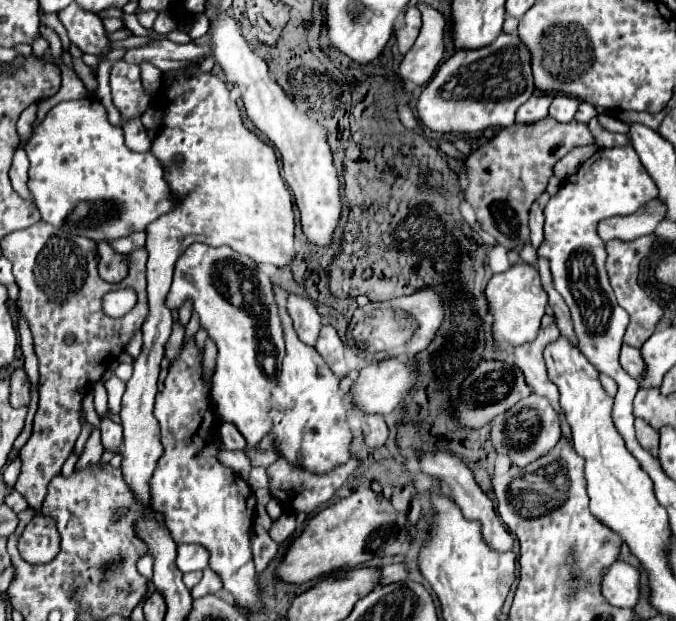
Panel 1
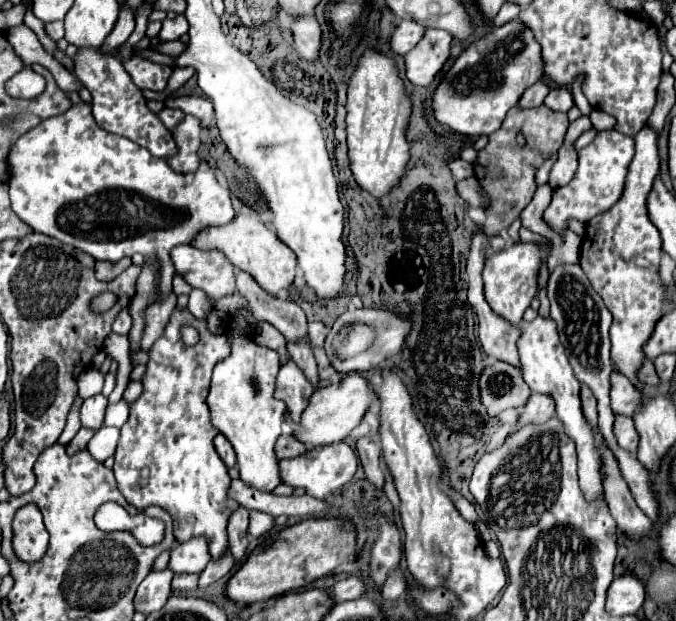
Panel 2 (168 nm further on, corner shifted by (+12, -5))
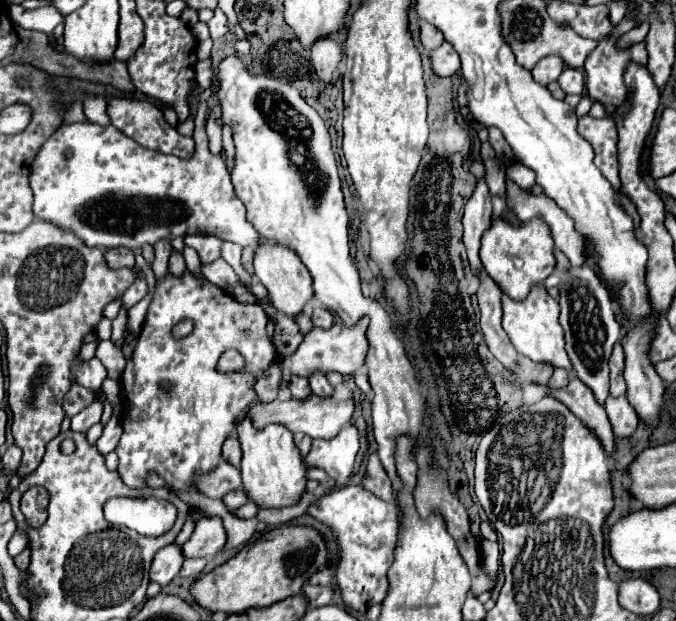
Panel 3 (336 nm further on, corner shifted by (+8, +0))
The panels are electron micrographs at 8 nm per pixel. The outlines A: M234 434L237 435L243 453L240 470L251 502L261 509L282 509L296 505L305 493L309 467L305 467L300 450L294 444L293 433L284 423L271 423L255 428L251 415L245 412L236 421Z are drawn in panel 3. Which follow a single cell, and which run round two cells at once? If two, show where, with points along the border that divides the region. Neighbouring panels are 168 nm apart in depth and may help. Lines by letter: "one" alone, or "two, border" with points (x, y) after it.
A: one

